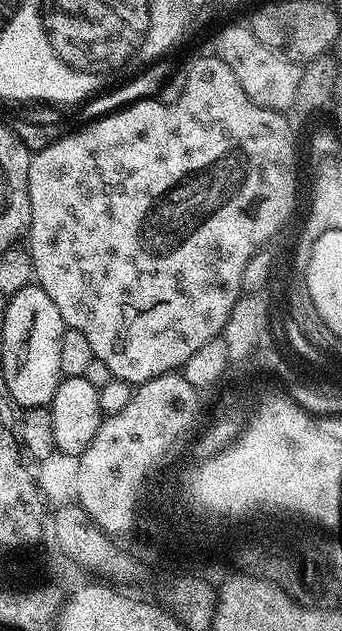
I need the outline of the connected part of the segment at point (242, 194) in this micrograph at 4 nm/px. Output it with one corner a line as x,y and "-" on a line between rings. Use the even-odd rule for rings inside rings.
212,55
195,58
189,65
189,74
185,77
185,86
182,87
181,94
174,101
157,100
135,101
132,105
126,105
124,109
118,109
116,113
110,113
88,122
84,127
81,127
85,129
79,130
78,133
66,132
55,143
51,143
51,147
32,154
29,159
31,223
27,230
27,242
29,241
27,252
33,261
33,277
36,284
40,285
43,291
47,291
47,295
51,295
51,303
55,303
55,307
59,307
59,315
63,315
66,326
80,331
87,338
87,343
91,343
93,356
98,357
103,363
107,363
107,367
111,367
116,380
128,381
134,387
142,385
145,381
150,381
152,377
162,377
165,373
180,370
187,363
187,359
191,359
191,355
195,355
195,351
199,351
199,347
203,347
203,343
216,341
222,336
224,324
227,323
228,316
231,315
231,309
235,307
237,299
242,296
241,280
249,269
249,263
251,264
254,260
257,245
260,245
261,241
265,241
265,238
270,238
270,234
278,230
278,226
281,225
282,218
287,212
288,194
292,190
292,149
289,149
289,133
286,133
285,123
281,121
280,117
274,117
272,113
266,113
265,110
257,109
257,106
249,104
247,91
243,91
243,87
239,87
239,79
235,79
235,71
231,71
231,67
227,67
227,63
223,63
223,59

